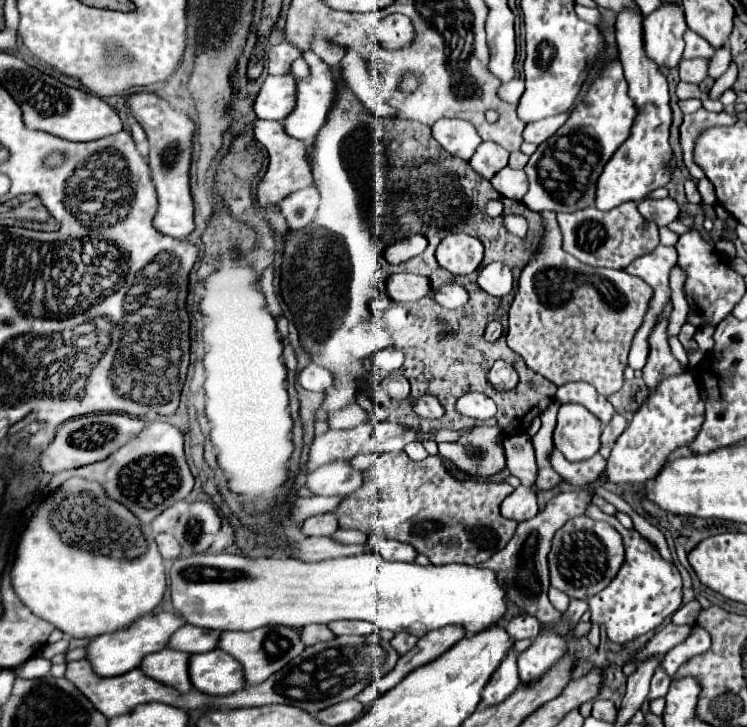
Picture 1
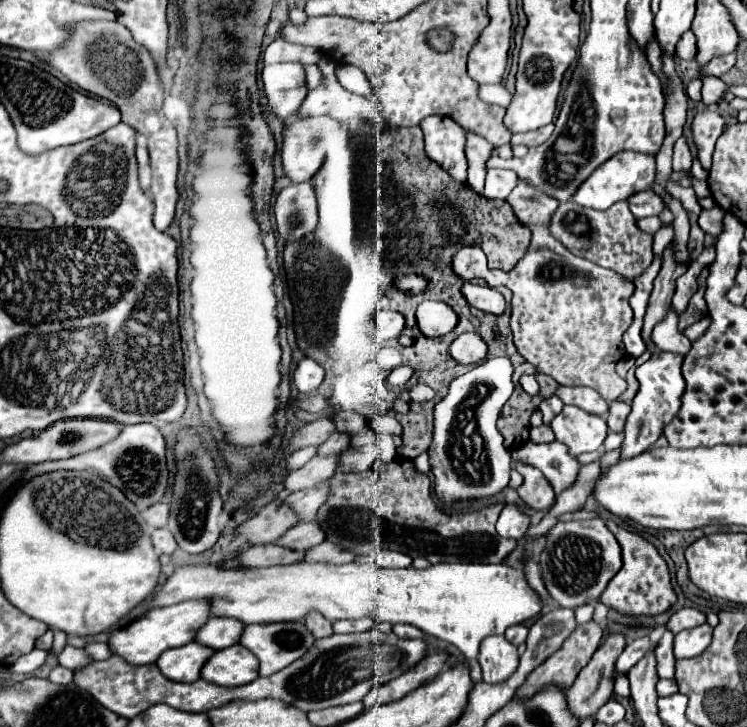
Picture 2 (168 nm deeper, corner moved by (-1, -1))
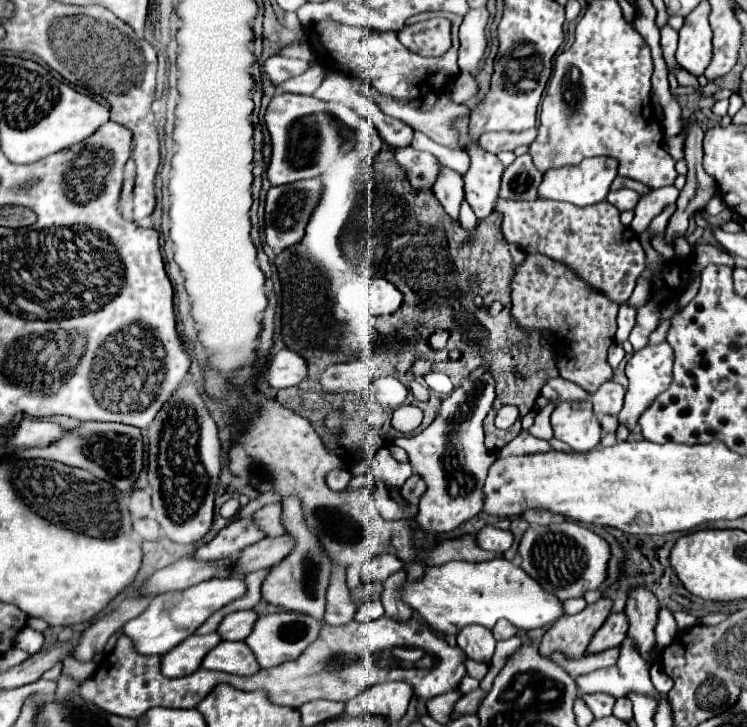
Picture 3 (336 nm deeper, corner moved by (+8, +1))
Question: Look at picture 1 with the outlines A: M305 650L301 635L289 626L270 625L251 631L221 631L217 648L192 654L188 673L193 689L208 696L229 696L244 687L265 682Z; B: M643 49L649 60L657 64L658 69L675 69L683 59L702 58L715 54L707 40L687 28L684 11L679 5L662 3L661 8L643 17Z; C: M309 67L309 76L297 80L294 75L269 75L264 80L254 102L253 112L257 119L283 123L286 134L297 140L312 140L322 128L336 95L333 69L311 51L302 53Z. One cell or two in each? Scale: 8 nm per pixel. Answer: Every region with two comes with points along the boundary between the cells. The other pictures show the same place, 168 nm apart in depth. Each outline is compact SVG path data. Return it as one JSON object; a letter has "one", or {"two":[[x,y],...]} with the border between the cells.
{"A":{"two":[[217,648],[225,651],[241,666],[245,686]]},"B":{"two":[[687,28],[682,34],[684,48],[681,56],[683,58]]},"C":{"two":[[297,80],[294,106],[283,118],[282,122]]}}

